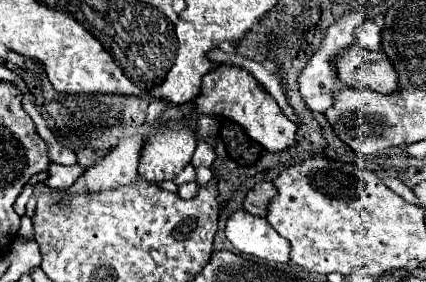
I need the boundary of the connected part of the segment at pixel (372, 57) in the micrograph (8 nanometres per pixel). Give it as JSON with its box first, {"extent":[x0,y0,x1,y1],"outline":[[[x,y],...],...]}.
{"extent":[336,44,398,94],"outline":[[[352,44],[336,58],[338,78],[352,88],[370,88],[380,94],[398,92],[398,74],[390,58],[382,52],[370,52],[362,44]]]}

